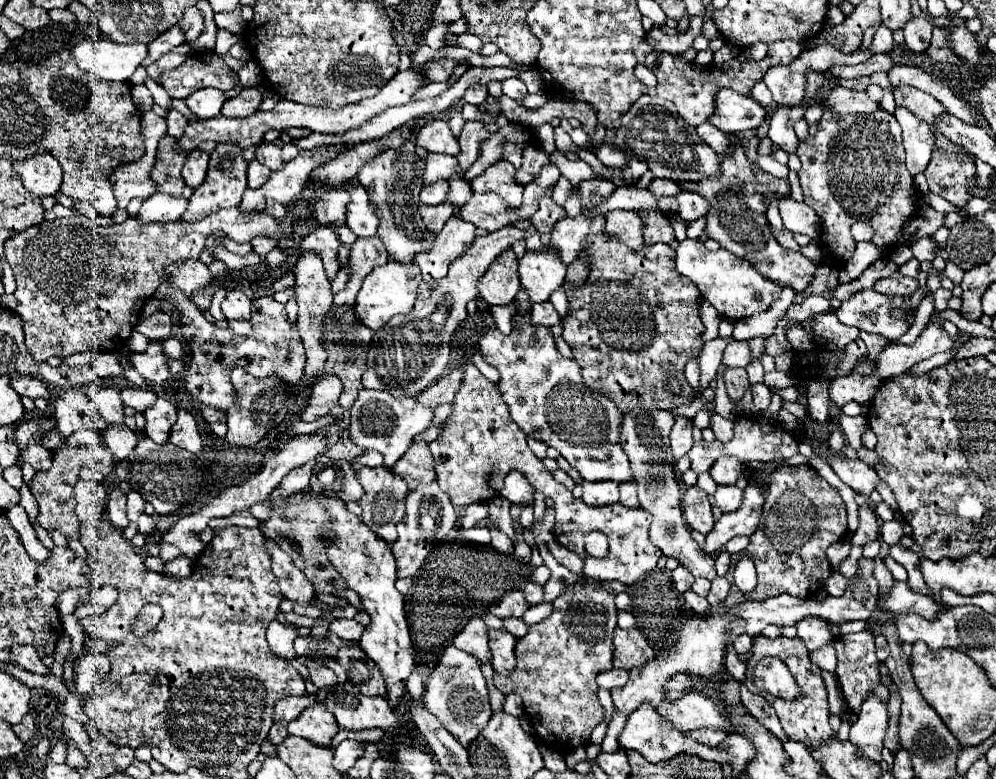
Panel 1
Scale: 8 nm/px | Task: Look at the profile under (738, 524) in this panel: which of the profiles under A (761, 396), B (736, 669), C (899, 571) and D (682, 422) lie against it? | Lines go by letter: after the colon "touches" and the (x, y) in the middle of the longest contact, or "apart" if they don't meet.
A: apart
B: apart
C: apart
D: apart

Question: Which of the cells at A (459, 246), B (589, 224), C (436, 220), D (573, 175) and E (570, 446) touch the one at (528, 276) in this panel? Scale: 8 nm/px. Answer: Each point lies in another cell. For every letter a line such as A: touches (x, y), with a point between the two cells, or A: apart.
A: apart
B: touches (559, 254)
C: apart
D: apart
E: touches (527, 295)

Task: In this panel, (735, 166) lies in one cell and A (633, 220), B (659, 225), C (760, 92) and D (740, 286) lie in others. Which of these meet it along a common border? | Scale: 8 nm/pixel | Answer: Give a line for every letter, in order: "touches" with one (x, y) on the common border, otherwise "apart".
A: apart
B: apart
C: apart
D: touches (752, 266)

